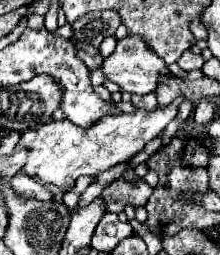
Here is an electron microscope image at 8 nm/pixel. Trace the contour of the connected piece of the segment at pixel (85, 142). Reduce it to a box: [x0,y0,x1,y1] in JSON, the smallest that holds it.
[18,98,184,192]

